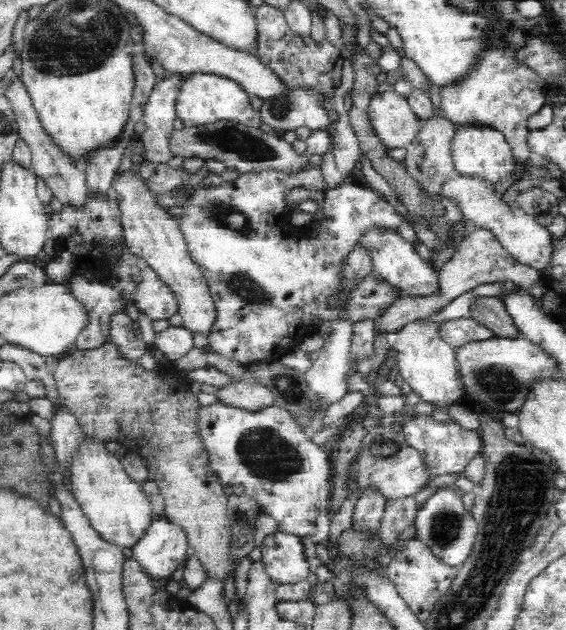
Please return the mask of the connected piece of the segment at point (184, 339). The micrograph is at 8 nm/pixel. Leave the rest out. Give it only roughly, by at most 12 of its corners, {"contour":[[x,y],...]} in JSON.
{"contour":[[183,325],[155,334],[153,346],[172,365],[194,348]]}

